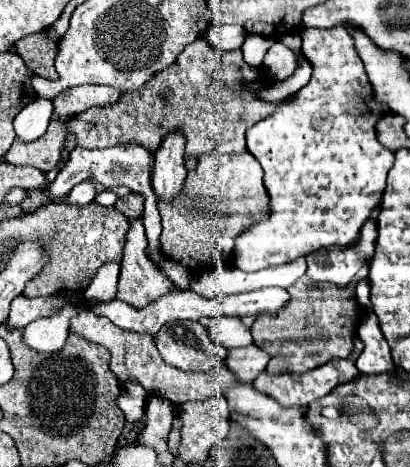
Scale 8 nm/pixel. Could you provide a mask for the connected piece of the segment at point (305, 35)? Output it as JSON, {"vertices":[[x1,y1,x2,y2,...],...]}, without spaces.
{"vertices":[[307,28,307,32,301,32,301,38,305,58,313,64,309,84,297,92,297,102,293,106,279,108,267,116,267,120,247,130,247,150,265,172,265,188,271,196,273,214,269,220,251,226,237,238,233,264,243,272,287,264,331,244,349,246,359,236,361,226,371,218,371,212,381,204,385,180,393,166,393,152,375,138,375,124,387,114,387,108,375,104,363,62,355,52,347,28]]}

